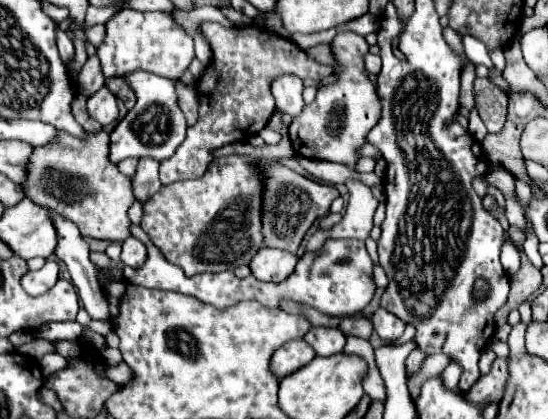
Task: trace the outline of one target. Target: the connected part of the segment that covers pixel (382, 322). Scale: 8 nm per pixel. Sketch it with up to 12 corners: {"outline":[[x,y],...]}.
{"outline":[[385,309],[371,317],[373,329],[385,343],[397,341],[405,323]]}

